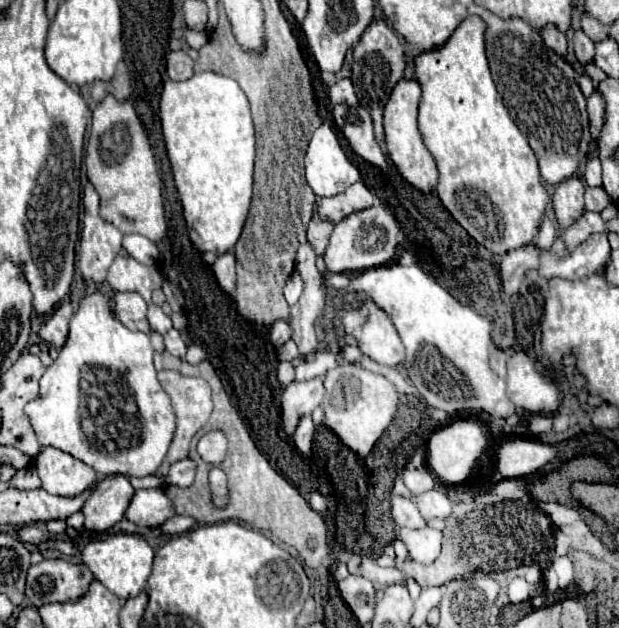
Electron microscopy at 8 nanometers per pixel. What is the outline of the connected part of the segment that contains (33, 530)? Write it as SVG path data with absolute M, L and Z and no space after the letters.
M29 524L29 526L25 526L25 528L19 528L19 530L17 530L17 534L19 534L21 542L39 544L39 542L43 542L43 540L45 540L43 532L41 532L41 530L39 530L35 524Z

